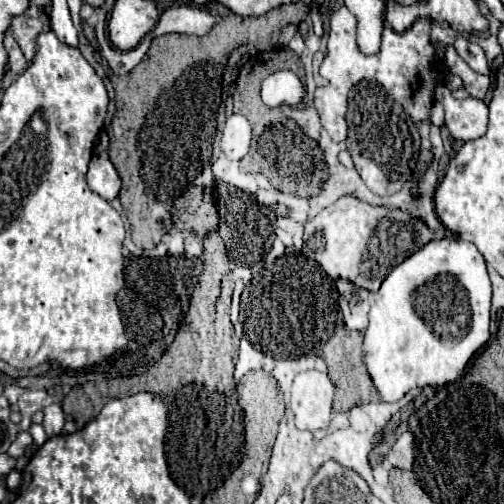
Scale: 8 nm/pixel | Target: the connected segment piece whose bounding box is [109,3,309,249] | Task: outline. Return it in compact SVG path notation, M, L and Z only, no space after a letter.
M293 3L293 5L281 5L271 9L269 13L261 15L261 17L237 17L237 15L229 15L227 19L223 19L221 23L217 23L209 35L205 37L193 37L193 35L163 35L157 37L149 49L149 53L145 55L145 59L131 71L131 75L111 75L111 85L115 89L115 101L117 101L117 113L113 119L113 125L109 129L111 135L111 145L109 145L109 159L113 161L121 181L123 181L123 189L119 193L119 201L123 205L123 211L131 223L131 233L133 233L133 243L141 249L153 249L161 243L161 237L167 233L169 225L163 221L167 215L151 215L151 207L149 207L149 197L145 193L145 187L149 191L155 193L155 197L159 195L159 189L163 189L163 195L171 195L171 189L189 189L193 187L195 179L203 173L203 167L209 167L209 159L211 159L211 147L213 147L213 137L217 133L217 121L215 121L215 113L221 105L221 77L225 71L225 61L227 61L227 53L225 47L217 47L217 43L235 43L233 49L237 49L241 43L249 43L253 41L253 45L259 51L273 51L277 49L277 41L279 41L279 33L283 27L287 25L299 25L305 17L307 17L307 5L303 3Z

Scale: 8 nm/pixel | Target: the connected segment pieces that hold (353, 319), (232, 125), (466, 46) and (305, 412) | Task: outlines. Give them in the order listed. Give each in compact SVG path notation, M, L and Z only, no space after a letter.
M345 279L337 281L337 291L339 291L339 309L343 313L347 329L365 331L367 313L369 313L367 291L355 287L353 283L349 283Z
M231 115L225 121L221 149L229 159L241 159L247 155L251 143L251 123L245 115Z
M457 37L455 39L455 49L457 49L457 53L463 57L463 61L473 69L473 71L477 71L477 73L489 73L489 67L487 67L487 57L485 57L485 51L477 45L477 43L473 43L473 41L469 41L469 39L465 39L465 37Z
M305 371L295 377L291 387L291 411L299 429L317 431L329 427L333 389L329 375L321 371Z

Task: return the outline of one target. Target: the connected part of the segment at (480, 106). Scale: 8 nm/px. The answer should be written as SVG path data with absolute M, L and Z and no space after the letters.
M445 85L435 87L435 101L445 107L445 125L455 141L475 141L487 131L487 105L481 99L457 101Z

